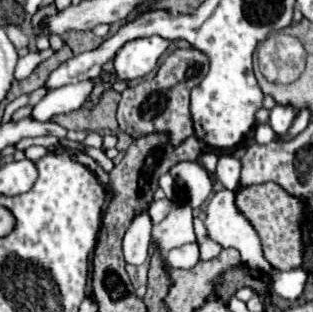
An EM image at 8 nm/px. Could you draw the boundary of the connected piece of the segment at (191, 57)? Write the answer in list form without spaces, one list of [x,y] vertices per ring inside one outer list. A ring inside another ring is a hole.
[[[192,47],[176,49],[162,63],[162,67],[156,73],[156,79],[146,79],[122,91],[122,99],[118,103],[118,127],[124,133],[132,135],[134,139],[140,139],[142,135],[152,135],[152,133],[166,133],[168,139],[184,143],[190,135],[194,135],[188,97],[190,97],[190,91],[206,77],[208,67],[210,67],[210,61],[202,51]]]

